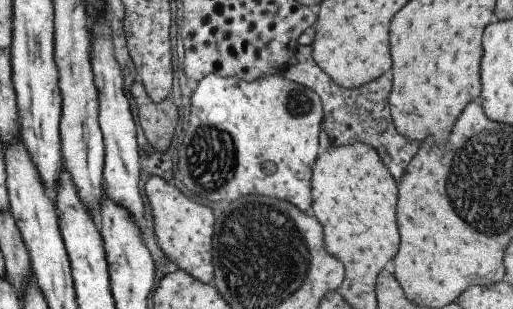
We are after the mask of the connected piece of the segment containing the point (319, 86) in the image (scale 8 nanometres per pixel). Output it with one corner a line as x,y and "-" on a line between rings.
310,25
298,36
298,47
294,53
298,62
296,65
286,65
282,76
311,89
318,95
322,108
321,128
330,141
330,147
338,148
346,146
348,143
370,146
374,151
377,151
378,157
382,159
382,165
386,165
392,179
398,183
404,167
416,155
418,143
408,141
406,137
400,137
388,117
386,97
390,91
390,79
382,75
372,83
366,83
366,85
351,90
341,88
314,63
310,54
310,45
314,40
314,34
314,25

